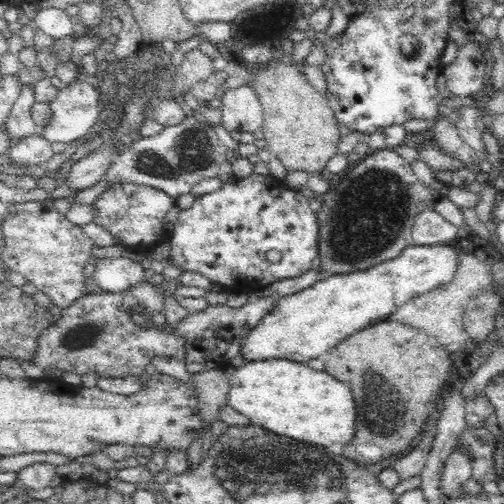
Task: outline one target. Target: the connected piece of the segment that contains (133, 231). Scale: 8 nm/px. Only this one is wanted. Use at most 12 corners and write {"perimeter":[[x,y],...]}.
{"perimeter":[[113,183],[93,202],[93,222],[140,253],[165,230],[174,199]]}

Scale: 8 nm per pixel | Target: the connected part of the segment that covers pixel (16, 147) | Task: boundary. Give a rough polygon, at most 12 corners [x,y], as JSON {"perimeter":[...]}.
{"perimeter":[[41,133],[11,139],[7,153],[19,166],[38,166],[55,152]]}

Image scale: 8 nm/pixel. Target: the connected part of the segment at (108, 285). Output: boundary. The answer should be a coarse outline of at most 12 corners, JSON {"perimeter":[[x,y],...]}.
{"perimeter":[[102,258],[92,278],[102,291],[124,293],[144,280],[130,258]]}

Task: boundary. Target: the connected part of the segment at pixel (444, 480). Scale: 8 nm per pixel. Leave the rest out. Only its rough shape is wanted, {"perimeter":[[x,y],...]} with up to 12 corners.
{"perimeter":[[454,451],[440,476],[440,494],[456,494],[472,479],[470,453]]}

